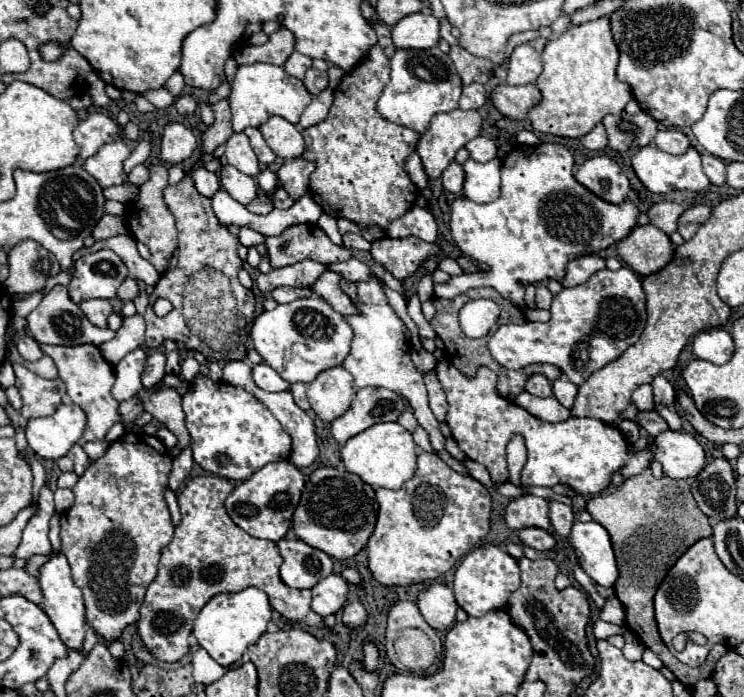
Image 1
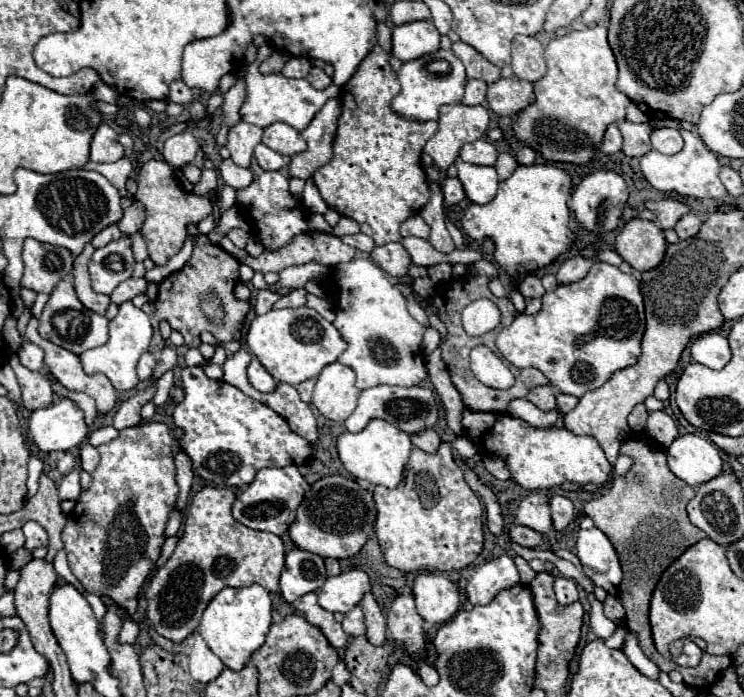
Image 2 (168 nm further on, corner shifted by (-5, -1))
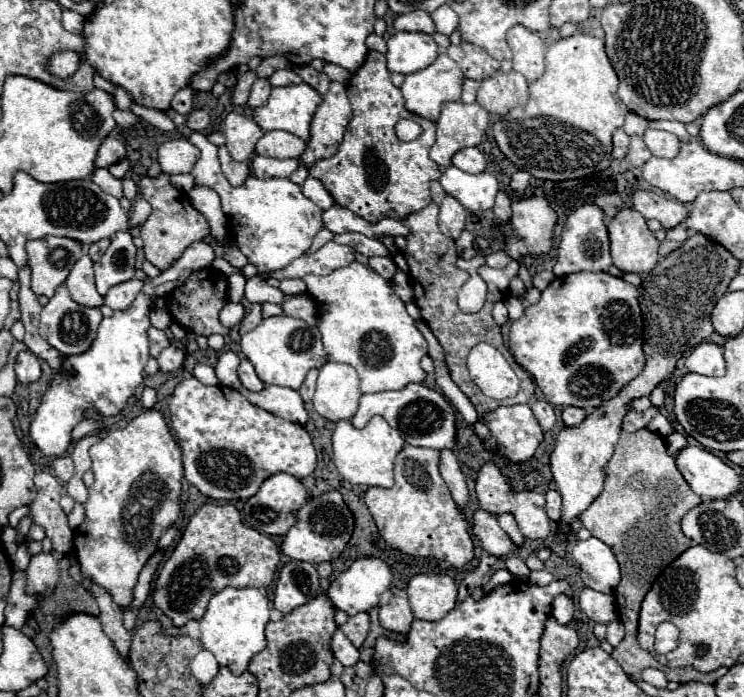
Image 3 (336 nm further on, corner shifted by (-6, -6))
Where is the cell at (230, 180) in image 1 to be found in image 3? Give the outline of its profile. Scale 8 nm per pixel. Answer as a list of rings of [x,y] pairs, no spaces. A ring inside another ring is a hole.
[[[219,146],[219,162],[221,162],[223,174],[225,174],[225,178],[229,180],[231,186],[241,186],[241,184],[247,180],[247,176],[251,174],[247,162],[237,162],[237,160],[233,160],[233,158],[229,156],[229,152],[227,152],[225,146]]]

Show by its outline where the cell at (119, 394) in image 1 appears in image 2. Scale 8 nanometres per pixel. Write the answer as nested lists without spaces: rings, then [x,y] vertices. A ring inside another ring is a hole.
[[[144,353],[138,363],[138,379],[150,379],[152,371],[156,367],[156,359],[152,353]]]

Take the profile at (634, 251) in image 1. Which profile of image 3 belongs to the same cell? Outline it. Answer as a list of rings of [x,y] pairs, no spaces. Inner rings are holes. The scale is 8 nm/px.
[[[623,208],[607,222],[607,228],[613,264],[621,272],[647,274],[653,266],[657,266],[659,242],[637,210]]]

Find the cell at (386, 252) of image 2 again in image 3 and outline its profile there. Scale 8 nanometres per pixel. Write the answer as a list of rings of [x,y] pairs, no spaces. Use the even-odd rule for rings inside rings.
[[[371,256],[369,258],[369,266],[379,276],[383,276],[385,280],[391,280],[395,276],[395,272],[397,272],[397,266],[395,266],[395,262],[393,262],[391,256]]]

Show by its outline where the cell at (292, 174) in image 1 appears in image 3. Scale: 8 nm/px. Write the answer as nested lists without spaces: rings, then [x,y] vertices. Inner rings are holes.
[[[331,82],[329,92],[323,96],[323,102],[313,116],[311,138],[299,162],[305,164],[305,168],[311,168],[317,160],[331,158],[343,140],[349,118],[351,104],[347,100],[345,86],[341,82]]]

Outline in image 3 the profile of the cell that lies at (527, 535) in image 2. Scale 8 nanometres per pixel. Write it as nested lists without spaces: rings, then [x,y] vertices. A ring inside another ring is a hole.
[[[477,510],[473,516],[473,534],[481,540],[483,548],[493,554],[493,556],[507,556],[507,554],[515,554],[521,550],[521,546],[517,546],[507,532],[503,532],[497,524],[497,518],[491,516],[485,510]]]

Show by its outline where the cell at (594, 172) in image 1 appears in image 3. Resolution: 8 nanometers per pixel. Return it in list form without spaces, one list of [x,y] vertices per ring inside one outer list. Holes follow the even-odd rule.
[[[583,204],[575,212],[571,212],[565,222],[565,230],[561,234],[559,244],[559,256],[553,272],[555,276],[567,276],[583,270],[607,272],[609,266],[611,266],[611,252],[609,252],[609,230],[605,224],[605,212],[597,204]]]

